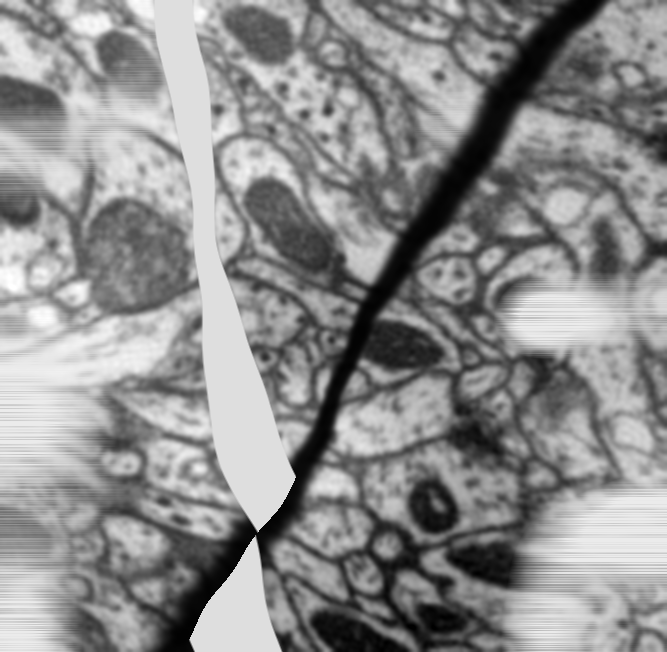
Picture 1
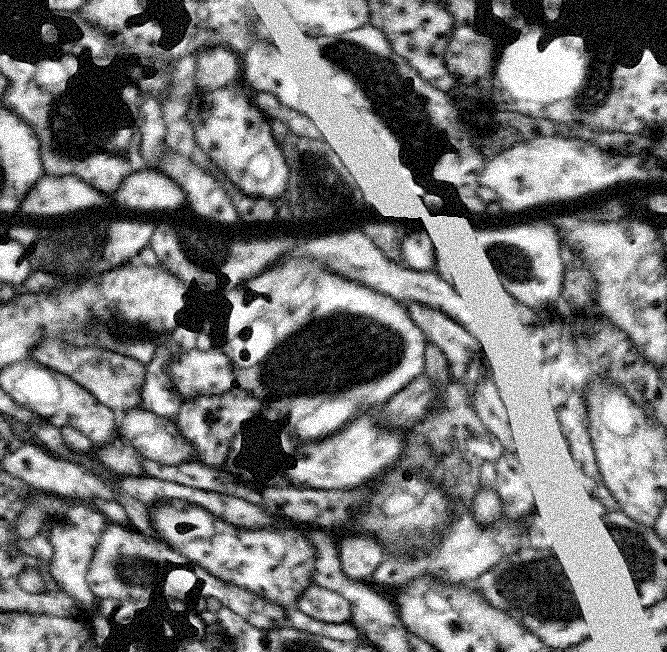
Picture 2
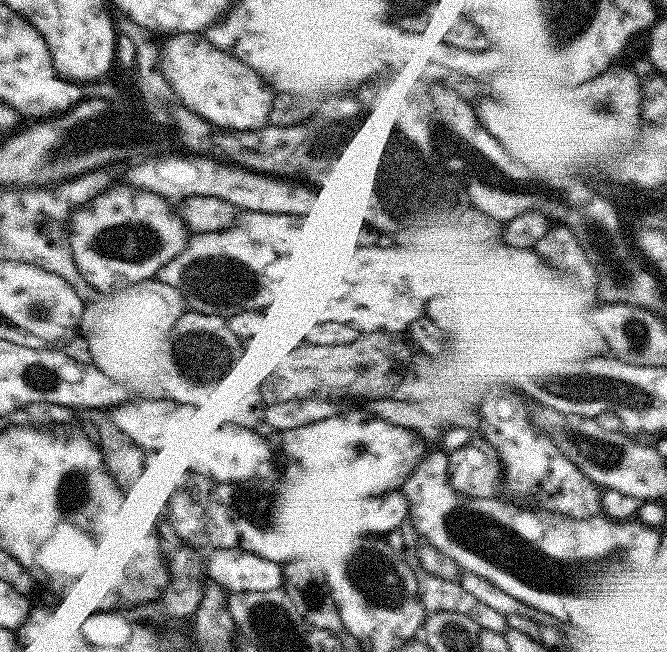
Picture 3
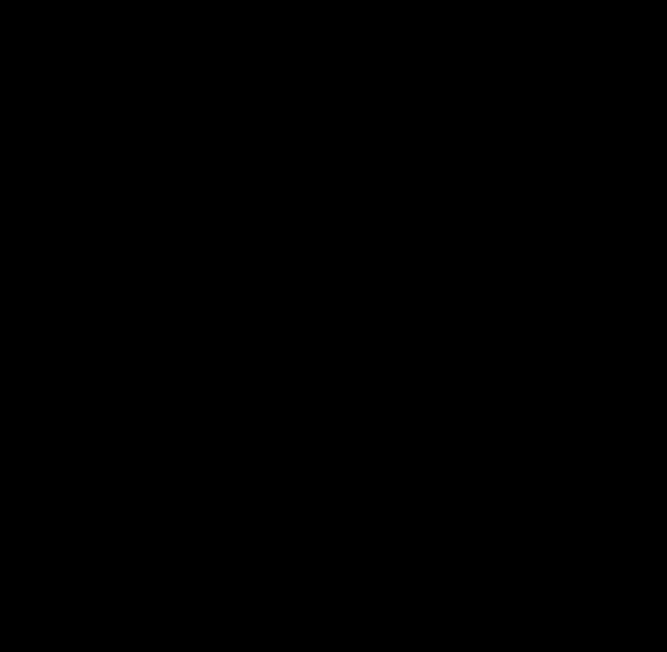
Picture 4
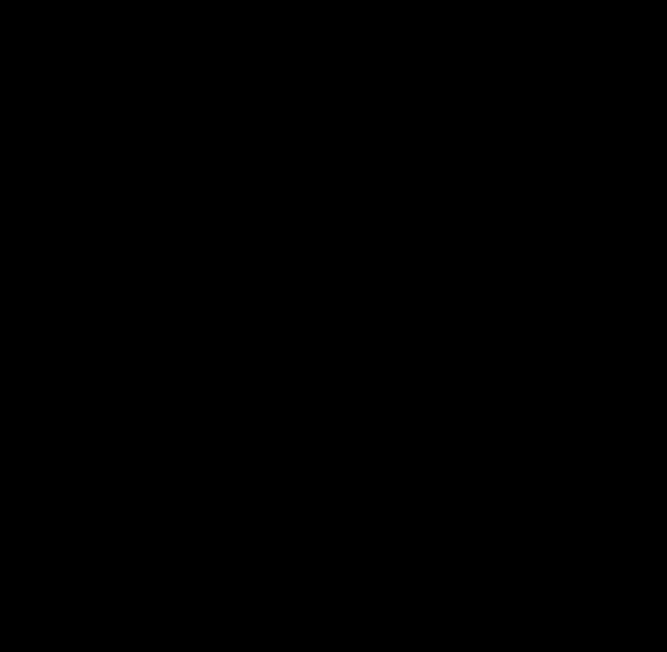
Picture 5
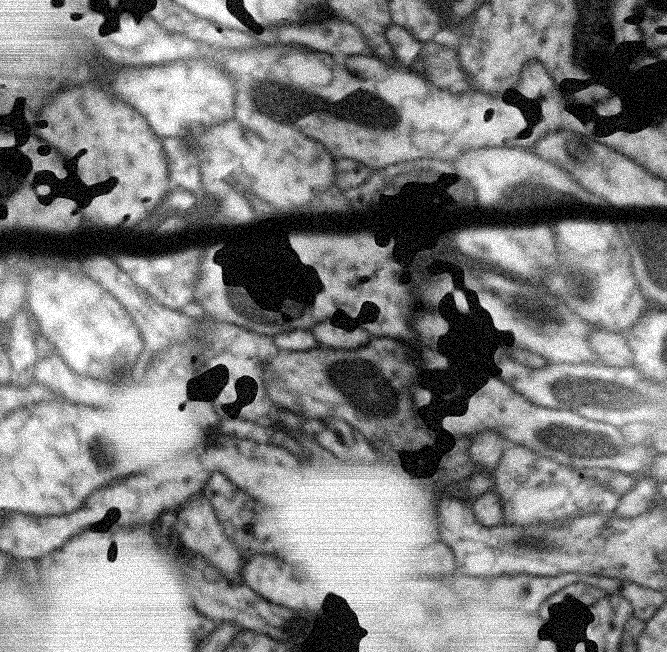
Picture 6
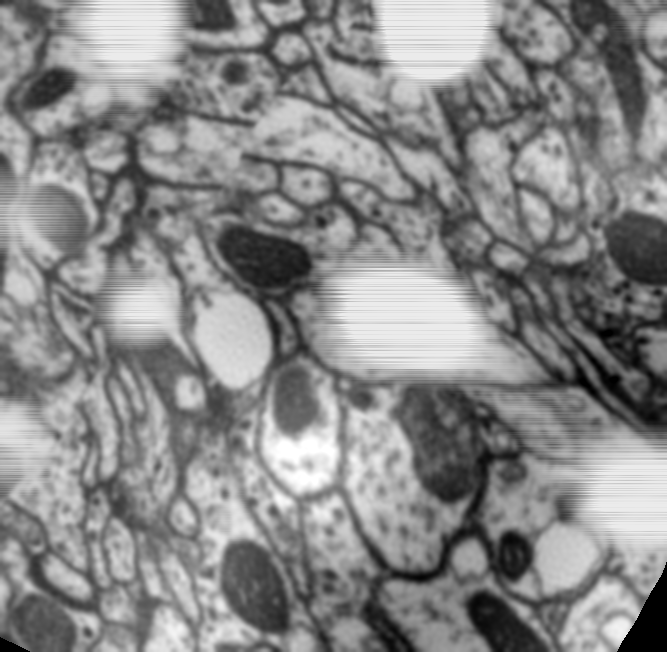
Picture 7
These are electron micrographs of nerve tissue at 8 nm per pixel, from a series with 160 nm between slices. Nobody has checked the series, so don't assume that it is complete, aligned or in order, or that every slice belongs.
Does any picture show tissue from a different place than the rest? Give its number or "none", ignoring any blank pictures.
none

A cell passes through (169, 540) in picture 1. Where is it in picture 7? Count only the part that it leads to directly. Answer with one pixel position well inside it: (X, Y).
(538, 216)

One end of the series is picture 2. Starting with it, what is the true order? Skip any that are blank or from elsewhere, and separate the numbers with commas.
2, 1, 7, 6, 3

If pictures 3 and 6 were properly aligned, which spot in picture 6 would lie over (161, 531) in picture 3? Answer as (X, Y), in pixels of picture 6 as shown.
(213, 551)

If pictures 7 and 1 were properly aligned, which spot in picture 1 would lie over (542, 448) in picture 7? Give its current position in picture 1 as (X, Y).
(24, 304)

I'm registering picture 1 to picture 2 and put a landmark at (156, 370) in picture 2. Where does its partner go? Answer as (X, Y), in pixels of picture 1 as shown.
(276, 369)

